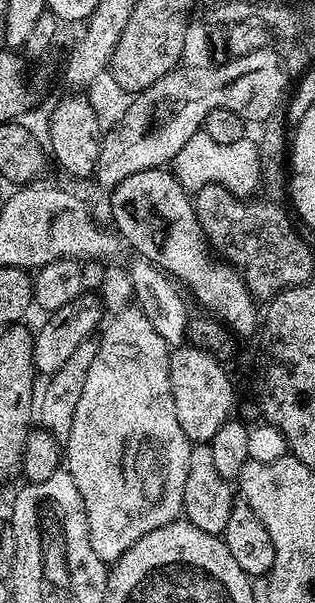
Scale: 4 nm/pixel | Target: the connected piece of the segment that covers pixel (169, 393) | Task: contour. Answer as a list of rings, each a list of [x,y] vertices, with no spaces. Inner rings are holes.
[[[138,308],[120,311],[103,327],[99,335],[98,356],[94,356],[94,364],[86,376],[86,384],[82,388],[82,397],[78,399],[78,408],[74,412],[74,424],[70,428],[70,436],[66,439],[66,469],[74,476],[74,484],[78,484],[78,492],[82,492],[82,504],[86,504],[86,520],[90,532],[90,548],[103,562],[113,563],[119,560],[129,548],[146,532],[154,532],[154,528],[162,528],[166,524],[177,521],[184,508],[184,489],[186,488],[186,472],[190,464],[190,452],[193,443],[188,441],[186,432],[182,432],[182,424],[178,424],[178,412],[174,412],[174,392],[170,388],[170,348],[158,332],[154,332],[154,324]]]

